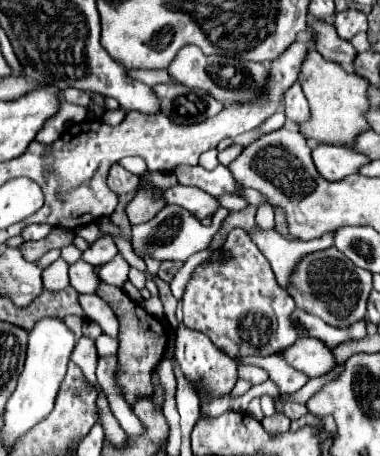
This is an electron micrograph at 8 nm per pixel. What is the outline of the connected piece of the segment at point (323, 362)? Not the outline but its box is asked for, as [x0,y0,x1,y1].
[280,336,334,376]

